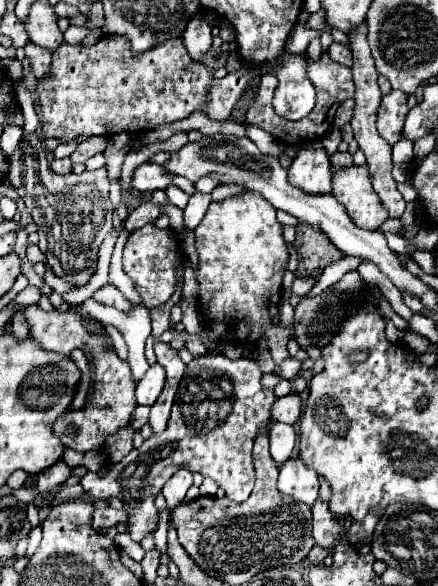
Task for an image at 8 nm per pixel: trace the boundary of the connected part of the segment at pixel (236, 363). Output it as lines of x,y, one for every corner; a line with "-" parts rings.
219,352
197,356
187,364
179,382
165,434
153,434
141,448
133,448
121,462
109,468
107,476
101,478
95,472
87,472
79,484
87,490
89,498
95,496
93,500
107,496
123,500
123,508
129,512
129,534
135,542
141,542
149,526
157,528
157,508
153,500
179,468
213,478
233,502
245,502
255,486
251,460
253,442
259,428
271,420
269,410
273,400
273,390
261,384
257,360
231,360

